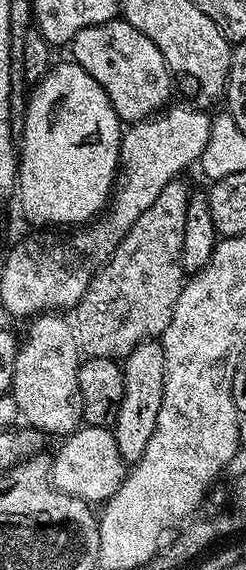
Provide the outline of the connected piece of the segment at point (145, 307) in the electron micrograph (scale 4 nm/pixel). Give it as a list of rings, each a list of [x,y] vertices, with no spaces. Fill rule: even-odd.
[[[184,179],[166,183],[158,199],[154,199],[154,203],[150,203],[150,207],[146,207],[146,211],[142,211],[138,219],[134,219],[130,231],[109,257],[108,264],[100,266],[90,287],[86,287],[86,295],[82,295],[74,310],[74,328],[76,340],[88,357],[123,359],[142,342],[163,338],[186,280],[182,265],[182,235],[186,235],[189,196],[190,188],[188,189]]]

